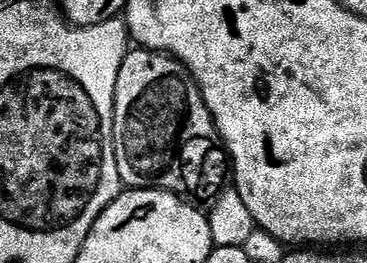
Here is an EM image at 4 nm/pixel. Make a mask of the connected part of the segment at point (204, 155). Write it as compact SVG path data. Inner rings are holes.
M129 49L128 55L124 58L122 68L118 72L110 125L112 127L112 151L118 164L118 176L125 187L138 190L169 190L171 194L177 194L183 202L188 202L192 206L199 206L201 208L212 206L216 198L223 193L226 187L224 177L229 177L230 174L228 151L225 150L224 142L220 139L220 133L217 132L214 120L202 100L200 89L196 87L196 81L194 81L191 74L188 73L188 69L177 58L172 58L169 54L159 54L157 50Z

